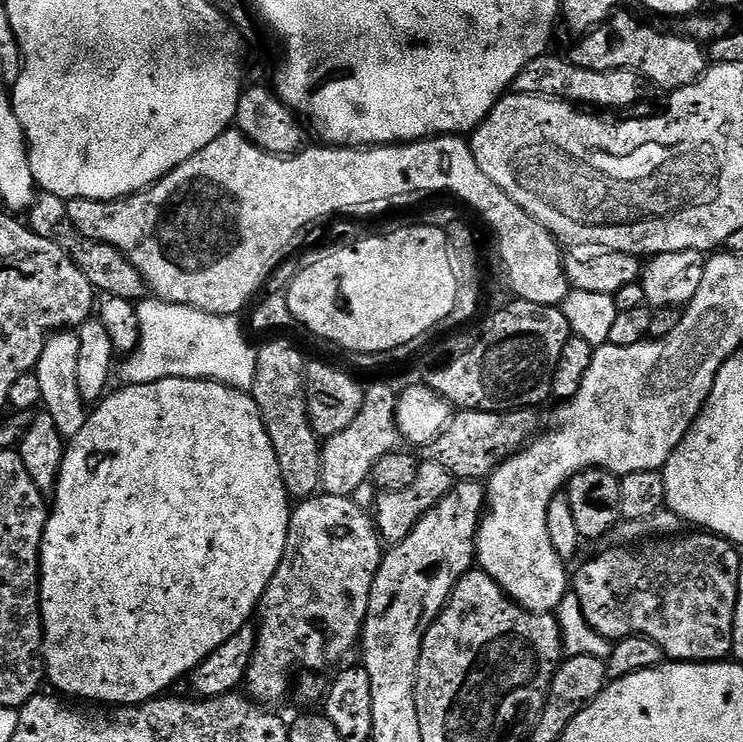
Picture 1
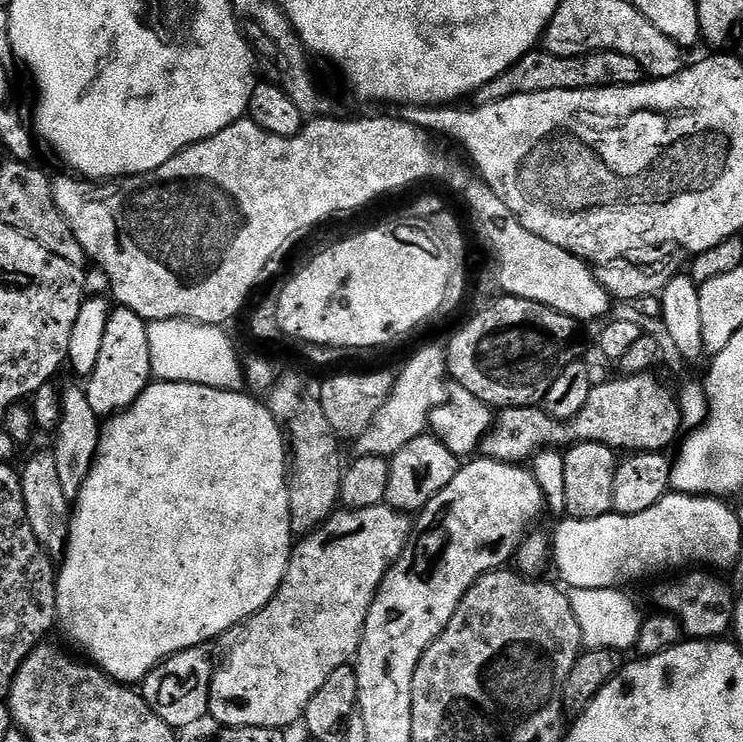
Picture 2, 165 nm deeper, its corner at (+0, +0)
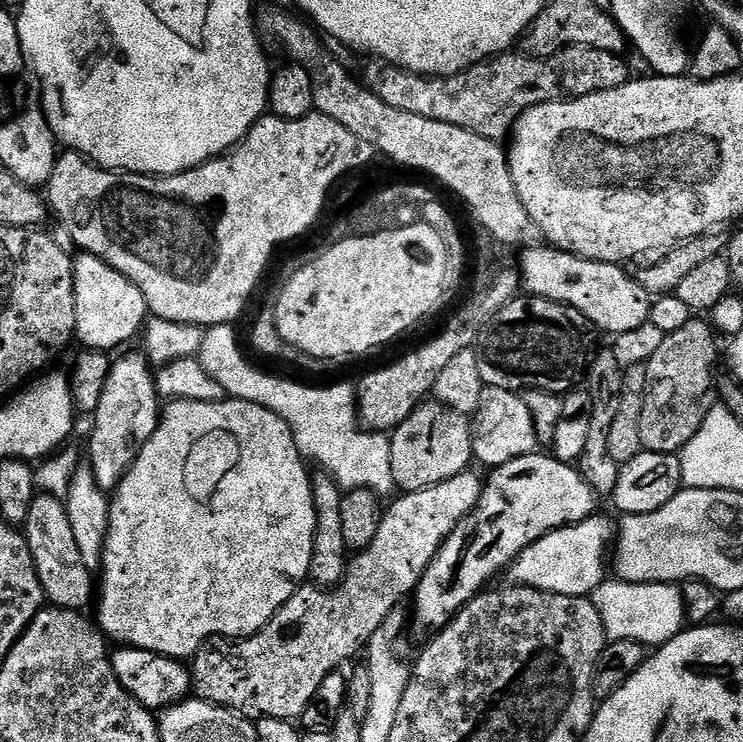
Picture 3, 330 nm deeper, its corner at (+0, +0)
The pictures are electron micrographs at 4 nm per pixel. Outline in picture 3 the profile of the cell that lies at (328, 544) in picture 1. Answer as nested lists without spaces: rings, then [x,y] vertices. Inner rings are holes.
[[[463,472],[426,490],[397,495],[391,501],[393,504],[383,509],[374,542],[349,559],[344,581],[336,587],[325,590],[315,586],[301,586],[255,636],[240,638],[235,642],[228,638],[216,638],[203,644],[190,664],[195,695],[219,708],[231,708],[245,718],[289,722],[299,718],[306,706],[310,706],[310,698],[314,698],[318,686],[322,686],[322,678],[367,649],[382,622],[386,622],[388,615],[401,607],[404,596],[411,597],[415,593],[422,574],[426,574],[430,562],[458,526],[458,522],[462,522],[476,509],[480,501],[482,480],[474,472]]]

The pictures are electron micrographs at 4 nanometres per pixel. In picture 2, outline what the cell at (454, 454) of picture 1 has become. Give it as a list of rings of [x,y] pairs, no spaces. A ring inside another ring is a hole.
[[[651,372],[622,378],[604,384],[595,383],[586,405],[572,420],[554,419],[538,406],[503,409],[493,429],[484,438],[481,453],[487,459],[521,465],[546,447],[568,448],[586,441],[596,441],[617,450],[626,448],[628,452],[640,452],[643,446],[655,446],[657,451],[665,451],[664,442],[672,436],[674,428],[678,427],[676,424],[652,424],[652,414],[658,414],[656,410],[660,402],[664,402],[662,386],[660,390],[656,388],[659,377]]]

